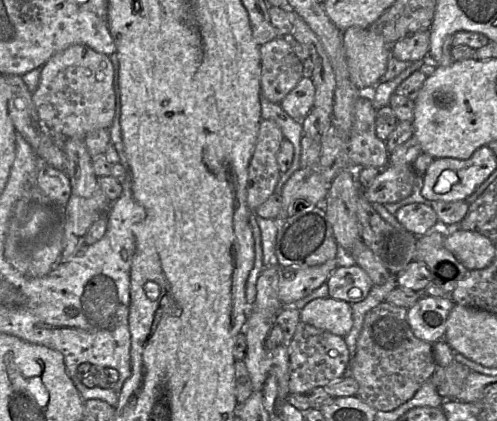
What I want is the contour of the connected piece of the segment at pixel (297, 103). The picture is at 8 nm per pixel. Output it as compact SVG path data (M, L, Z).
M303 76L279 104L290 117L301 121L313 108L314 97L315 86L312 79Z

